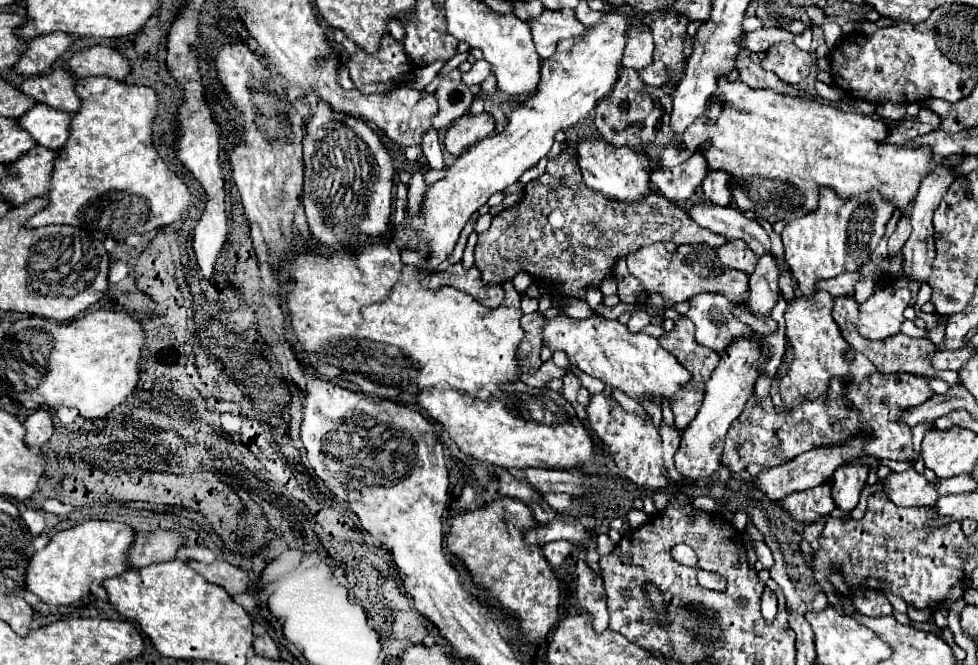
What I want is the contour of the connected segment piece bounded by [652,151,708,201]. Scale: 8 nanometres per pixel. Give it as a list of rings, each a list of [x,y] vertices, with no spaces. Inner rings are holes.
[[[694,151],[694,155],[674,169],[654,169],[652,183],[658,187],[658,191],[670,199],[670,201],[686,201],[694,195],[696,187],[704,181],[708,173],[706,157],[700,151]]]

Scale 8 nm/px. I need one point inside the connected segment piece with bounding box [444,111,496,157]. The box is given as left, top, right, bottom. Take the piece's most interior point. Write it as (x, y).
(468, 130)

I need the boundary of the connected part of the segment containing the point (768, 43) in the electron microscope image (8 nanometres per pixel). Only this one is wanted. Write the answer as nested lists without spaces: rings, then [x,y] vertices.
[[[766,27],[766,29],[758,29],[758,31],[752,31],[752,33],[746,33],[744,35],[744,45],[748,51],[756,53],[756,51],[768,51],[774,43],[780,43],[780,41],[794,41],[798,35],[788,31],[788,29],[782,29],[782,27]]]

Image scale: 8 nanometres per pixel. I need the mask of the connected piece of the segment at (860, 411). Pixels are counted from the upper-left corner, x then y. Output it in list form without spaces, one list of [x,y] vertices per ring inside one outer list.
[[[876,373],[872,375],[872,379],[868,383],[862,383],[860,387],[852,387],[852,403],[854,407],[844,407],[844,403],[840,403],[840,391],[842,391],[842,383],[840,379],[832,379],[832,395],[824,395],[824,399],[816,399],[816,403],[804,403],[804,407],[796,407],[796,411],[792,413],[778,413],[768,399],[764,401],[756,401],[756,395],[752,395],[748,407],[742,411],[742,415],[732,423],[728,435],[726,435],[726,447],[724,447],[724,455],[722,455],[722,463],[732,471],[732,473],[742,473],[750,463],[758,463],[762,467],[776,467],[778,463],[786,463],[788,459],[804,453],[810,449],[810,443],[814,447],[820,445],[832,445],[832,443],[840,443],[844,439],[848,439],[852,433],[856,433],[858,429],[862,429],[864,425],[868,425],[872,431],[872,439],[866,443],[866,455],[878,457],[878,459],[892,459],[892,461],[912,461],[912,431],[906,423],[900,423],[898,417],[892,417],[892,409],[904,409],[906,405],[920,405],[924,403],[924,399],[930,399],[934,395],[934,391],[930,389],[928,381],[924,377],[914,377],[914,375],[884,375],[884,373]]]

